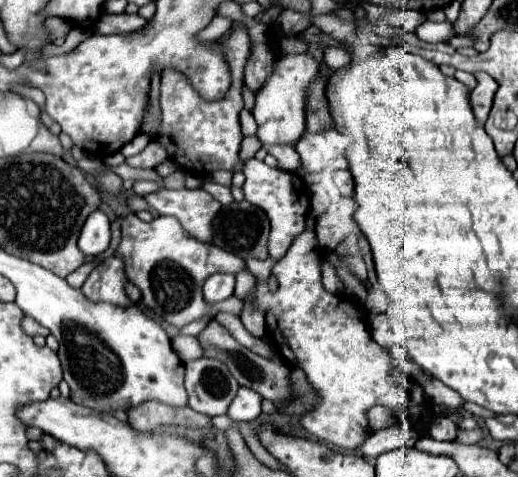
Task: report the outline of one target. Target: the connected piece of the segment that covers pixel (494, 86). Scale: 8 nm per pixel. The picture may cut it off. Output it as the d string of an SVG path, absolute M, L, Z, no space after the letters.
M476 73L476 79L478 79L478 85L470 93L470 101L472 101L472 109L474 109L478 123L484 125L488 119L488 113L492 109L494 95L498 91L498 83L488 73Z

